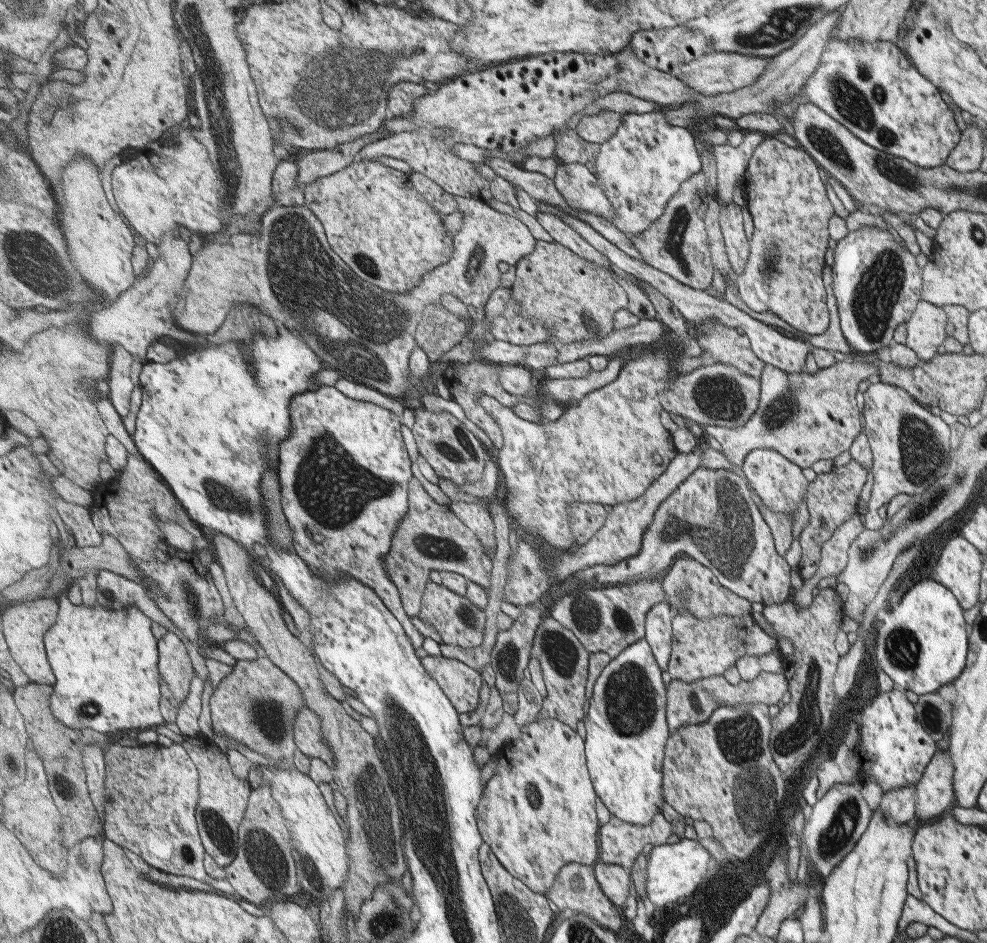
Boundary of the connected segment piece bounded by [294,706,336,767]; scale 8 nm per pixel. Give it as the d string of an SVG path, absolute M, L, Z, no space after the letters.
M308 706L299 710L294 733L300 751L309 758L324 760L330 767L336 765L336 756L322 733L322 718Z

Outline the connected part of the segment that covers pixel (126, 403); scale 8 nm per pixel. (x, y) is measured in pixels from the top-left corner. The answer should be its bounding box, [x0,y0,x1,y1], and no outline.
[109,345,137,417]

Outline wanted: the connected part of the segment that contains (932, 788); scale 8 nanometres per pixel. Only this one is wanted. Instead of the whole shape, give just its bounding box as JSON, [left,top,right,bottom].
[915,751,954,820]

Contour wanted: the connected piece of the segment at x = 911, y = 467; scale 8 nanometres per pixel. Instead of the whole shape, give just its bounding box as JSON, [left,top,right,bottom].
[862,383,949,510]

